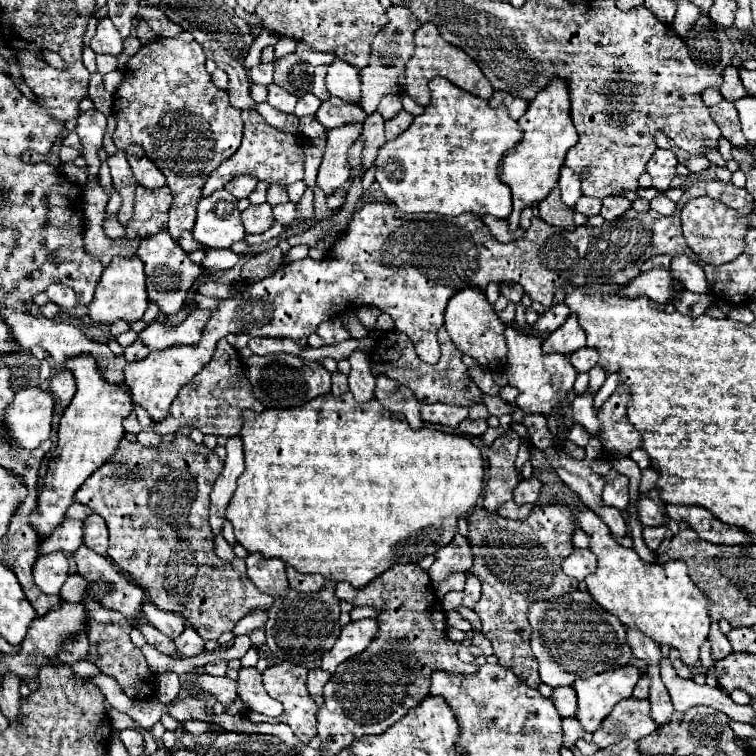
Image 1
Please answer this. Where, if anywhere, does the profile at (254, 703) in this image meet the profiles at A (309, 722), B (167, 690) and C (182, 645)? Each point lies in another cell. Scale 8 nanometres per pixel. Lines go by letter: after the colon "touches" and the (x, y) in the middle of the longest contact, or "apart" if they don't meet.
A: touches (271, 698)
B: apart
C: apart

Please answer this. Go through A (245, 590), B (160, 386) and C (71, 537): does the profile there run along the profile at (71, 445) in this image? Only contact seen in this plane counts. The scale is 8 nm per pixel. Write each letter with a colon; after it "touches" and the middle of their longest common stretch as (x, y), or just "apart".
A: touches (95, 469)
B: touches (130, 394)
C: touches (53, 530)

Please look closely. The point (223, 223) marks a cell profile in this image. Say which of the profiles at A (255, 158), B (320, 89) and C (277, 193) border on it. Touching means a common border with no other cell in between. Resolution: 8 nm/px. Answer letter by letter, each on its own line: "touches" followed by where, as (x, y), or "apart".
A: touches (213, 192)
B: apart
C: apart

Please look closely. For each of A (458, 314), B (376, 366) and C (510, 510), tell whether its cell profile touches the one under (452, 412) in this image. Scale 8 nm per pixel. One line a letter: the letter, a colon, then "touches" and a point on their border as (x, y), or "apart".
A: apart
B: touches (446, 403)
C: apart

